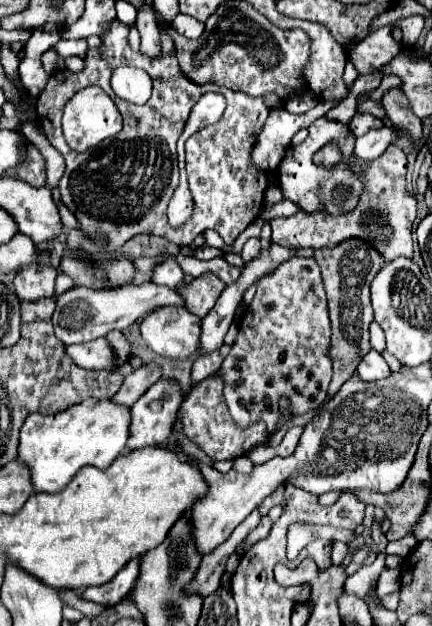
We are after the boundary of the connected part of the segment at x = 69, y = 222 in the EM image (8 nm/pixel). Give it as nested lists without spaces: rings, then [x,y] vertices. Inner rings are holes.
[[[60,202],[58,204],[58,210],[60,210],[60,216],[62,216],[62,222],[64,222],[64,230],[70,230],[70,228],[76,228],[78,226],[78,220],[76,220],[76,216]]]

